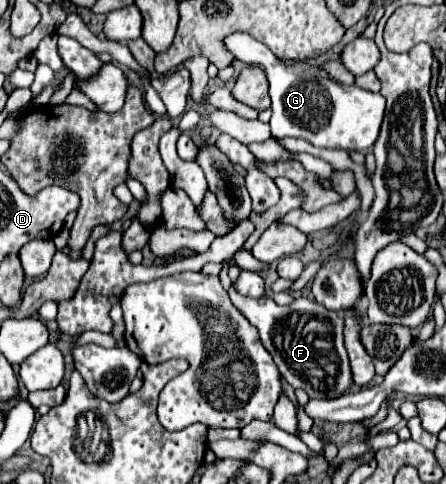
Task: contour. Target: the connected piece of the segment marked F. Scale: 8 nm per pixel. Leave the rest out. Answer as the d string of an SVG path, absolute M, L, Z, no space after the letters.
M230 286L230 300L258 328L260 340L272 354L280 374L292 388L302 388L310 398L328 400L340 398L354 384L348 354L344 348L344 320L338 312L326 310L308 298L296 298L290 306L278 306L270 296L264 296L264 306L256 298L246 298Z

